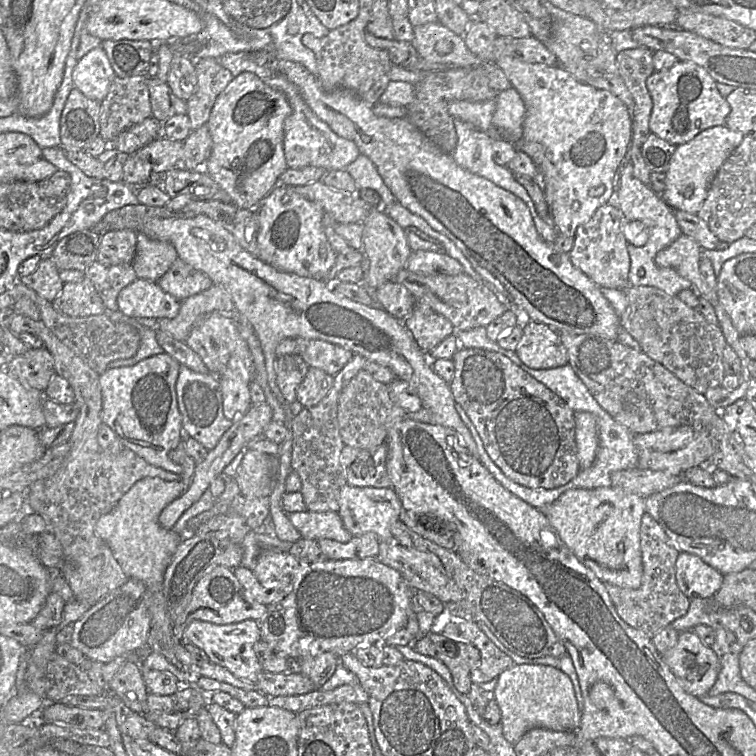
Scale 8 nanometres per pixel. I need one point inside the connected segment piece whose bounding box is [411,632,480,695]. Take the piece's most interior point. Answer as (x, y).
(460, 657)

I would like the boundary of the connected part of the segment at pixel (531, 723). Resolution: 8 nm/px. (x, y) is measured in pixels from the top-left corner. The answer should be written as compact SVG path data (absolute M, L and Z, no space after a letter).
M513 665L497 678L493 690L501 713L504 738L513 746L533 728L545 728L557 732L576 731L582 712L570 678L562 671L545 665Z

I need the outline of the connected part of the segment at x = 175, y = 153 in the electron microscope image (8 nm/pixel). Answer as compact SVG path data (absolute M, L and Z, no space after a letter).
M160 137L140 150L135 155L151 164L153 173L166 173L175 168L182 158L183 141L172 141Z

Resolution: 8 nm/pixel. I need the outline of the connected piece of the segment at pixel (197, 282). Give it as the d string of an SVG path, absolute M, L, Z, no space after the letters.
M180 258L175 260L157 283L165 292L181 302L215 285L204 272L193 268Z

